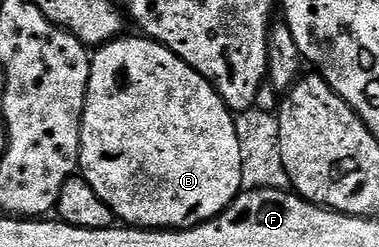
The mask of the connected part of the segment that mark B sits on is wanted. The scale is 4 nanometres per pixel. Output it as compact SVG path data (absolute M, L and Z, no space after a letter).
M124 35L122 38L110 40L108 44L102 45L91 57L91 73L89 74L89 90L87 91L87 101L85 102L85 110L83 111L83 125L81 126L81 146L79 147L79 172L84 180L87 180L92 190L96 192L97 198L101 200L112 211L114 219L122 222L124 225L133 228L154 228L156 230L178 230L180 228L196 228L199 224L204 224L206 220L212 220L214 216L221 215L227 207L237 199L242 188L242 156L241 147L237 138L237 126L234 125L235 117L231 109L225 106L225 102L219 96L219 91L211 85L204 76L197 74L197 70L193 70L193 66L189 66L180 56L173 54L163 44L150 38L144 38L142 35L135 36Z

